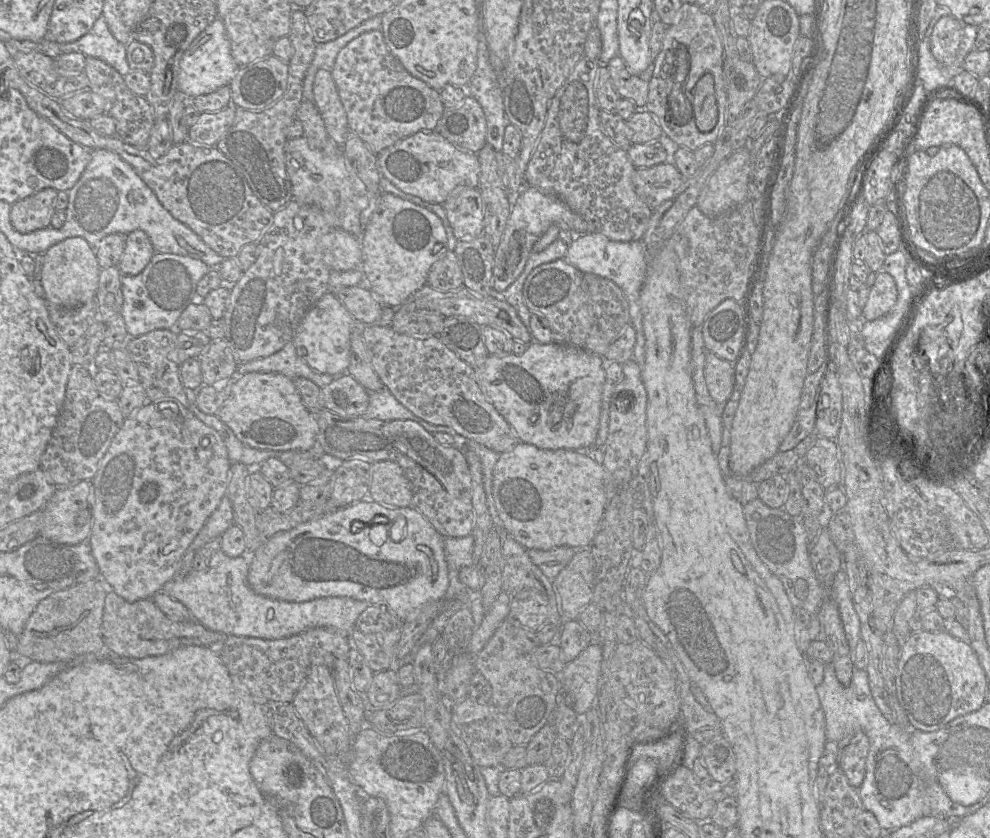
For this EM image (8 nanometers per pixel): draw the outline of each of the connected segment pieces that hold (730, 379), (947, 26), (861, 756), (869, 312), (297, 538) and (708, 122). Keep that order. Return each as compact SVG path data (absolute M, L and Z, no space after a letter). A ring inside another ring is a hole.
M707 352L704 364L707 389L718 405L725 405L734 389L734 373L729 361Z
M953 15L941 17L930 36L930 50L941 64L951 64L957 55L964 24Z
M857 732L849 744L840 752L837 767L846 775L848 782L860 788L866 774L866 759L869 752L869 739L864 732Z
M885 271L878 272L867 302L862 309L862 319L873 321L886 315L896 304L897 296L893 277Z
M370 498L280 532L264 540L253 554L246 556L249 558L248 583L259 595L287 602L348 597L368 602L370 605L386 606L402 620L423 605L443 599L449 587L444 537L415 507L390 508ZM400 516L406 520L405 537L395 542L389 536L389 529L391 523ZM355 521L364 524L357 533L351 531L351 525Z
M704 74L693 89L693 110L696 126L701 132L711 131L717 123L714 78Z

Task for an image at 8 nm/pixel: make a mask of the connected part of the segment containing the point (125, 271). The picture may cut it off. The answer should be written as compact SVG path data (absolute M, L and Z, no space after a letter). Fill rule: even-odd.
M134 230L125 235L125 248L117 265L122 275L135 276L151 261L154 247L143 230Z

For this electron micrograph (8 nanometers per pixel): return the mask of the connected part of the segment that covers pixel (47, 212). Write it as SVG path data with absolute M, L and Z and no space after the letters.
M45 188L11 204L10 220L12 226L21 233L49 227L51 218L56 212L57 195L58 191L54 188Z

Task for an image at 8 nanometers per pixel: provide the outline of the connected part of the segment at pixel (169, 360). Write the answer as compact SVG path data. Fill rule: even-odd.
M157 329L139 337L131 338L126 349L138 370L139 380L146 391L147 401L172 397L190 409L191 403L195 403L198 390L184 387L179 374L179 365L173 361L174 330Z

